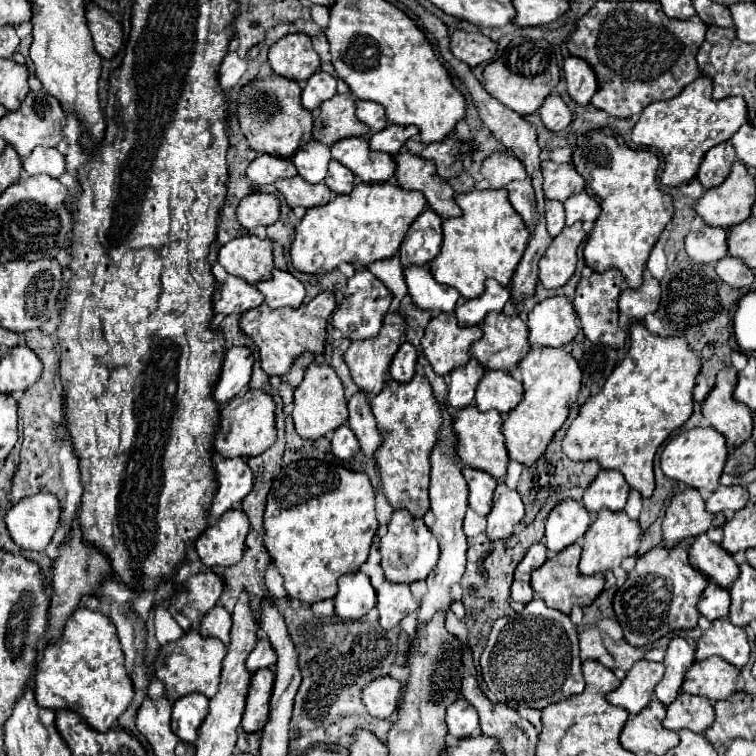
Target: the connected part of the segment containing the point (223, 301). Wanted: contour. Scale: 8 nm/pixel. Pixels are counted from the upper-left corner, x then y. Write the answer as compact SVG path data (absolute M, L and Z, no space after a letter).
M228 276L220 288L218 298L214 300L216 314L244 314L246 310L258 308L264 302L256 286L248 284L244 278Z

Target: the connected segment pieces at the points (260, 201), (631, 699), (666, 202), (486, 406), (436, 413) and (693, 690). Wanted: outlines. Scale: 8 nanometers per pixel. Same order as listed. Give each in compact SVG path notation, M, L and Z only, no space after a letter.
M262 192L248 194L236 210L236 218L246 230L254 230L256 226L270 226L278 220L278 216L280 216L278 198L274 194Z
M640 660L632 666L620 688L610 692L606 700L614 706L622 706L630 712L630 716L636 716L640 710L644 710L654 694L654 686L664 676L664 664L662 662L648 662Z
M594 128L576 138L572 166L582 178L586 178L586 192L592 192L602 208L584 246L586 266L596 272L618 268L628 284L638 288L648 254L674 214L672 198L656 184L656 172L660 166L658 156L648 150L632 150L616 136L606 136L606 128Z
M488 370L482 376L482 382L478 382L474 400L476 408L482 412L494 408L500 414L508 414L522 400L522 394L522 382L518 382L514 376L500 370Z
M404 342L390 366L390 376L394 380L386 380L384 390L372 398L370 406L382 436L382 446L378 446L378 450L374 452L374 460L380 468L382 492L394 510L404 508L414 518L422 518L430 508L430 446L438 442L438 426L442 426L442 412L432 394L430 382L420 374L414 376L414 370L416 350L410 342Z
M712 656L702 662L694 662L686 672L682 692L710 698L712 702L730 698L740 690L740 670L726 660Z

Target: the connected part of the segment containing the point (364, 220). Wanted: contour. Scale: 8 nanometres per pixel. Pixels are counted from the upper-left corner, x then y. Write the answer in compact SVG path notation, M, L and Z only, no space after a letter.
M336 160L330 162L326 186L342 196L336 196L324 206L314 206L306 210L306 216L296 226L290 258L298 272L326 274L332 272L340 262L358 262L360 266L368 266L370 262L392 258L400 250L400 244L410 224L426 208L424 194L416 190L406 192L390 182L360 182L354 186L354 174Z

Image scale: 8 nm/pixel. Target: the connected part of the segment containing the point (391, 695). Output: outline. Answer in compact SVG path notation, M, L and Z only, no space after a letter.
M390 676L376 678L362 690L362 700L366 710L374 718L390 718L390 714L398 708L402 684Z

